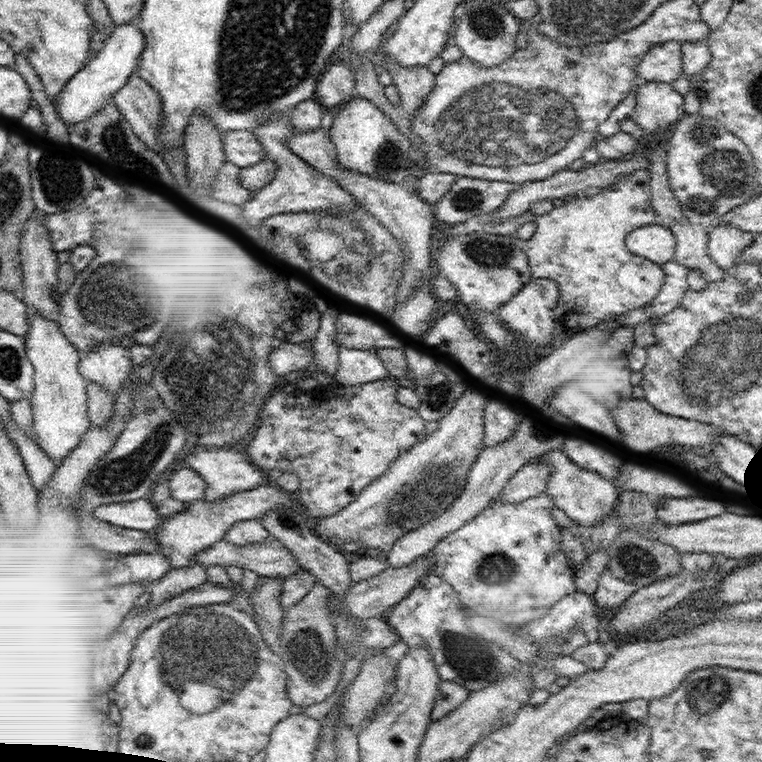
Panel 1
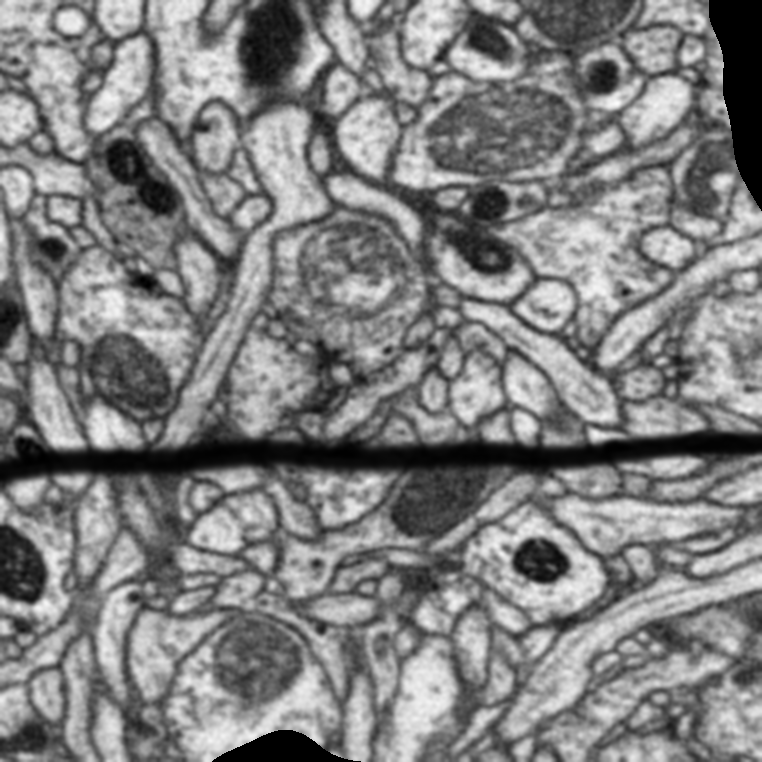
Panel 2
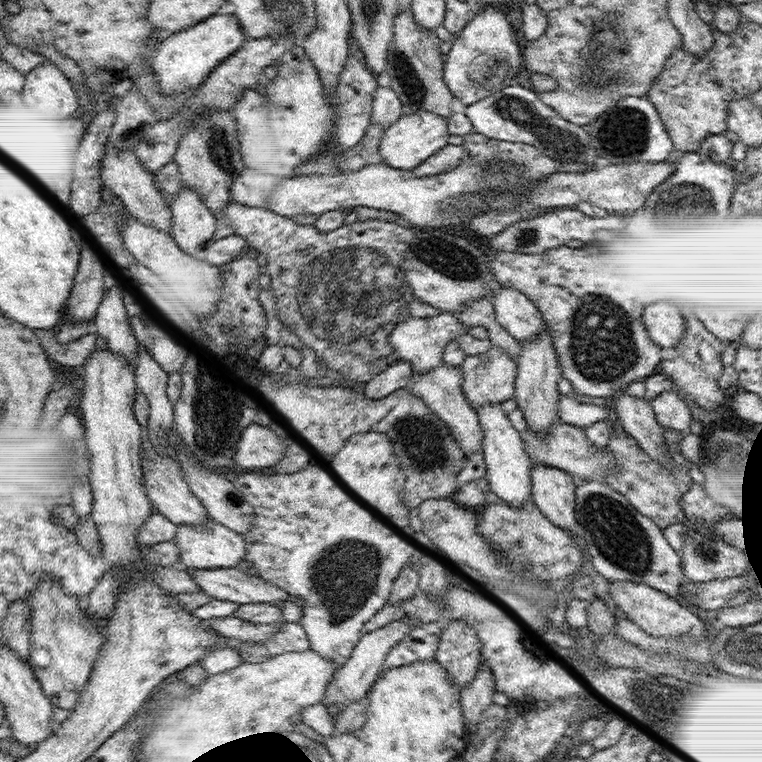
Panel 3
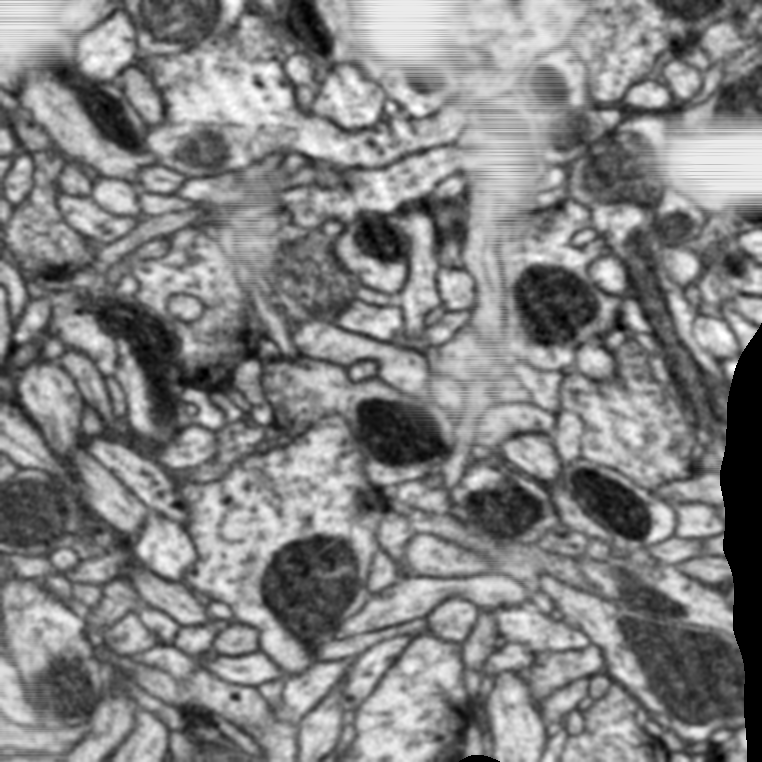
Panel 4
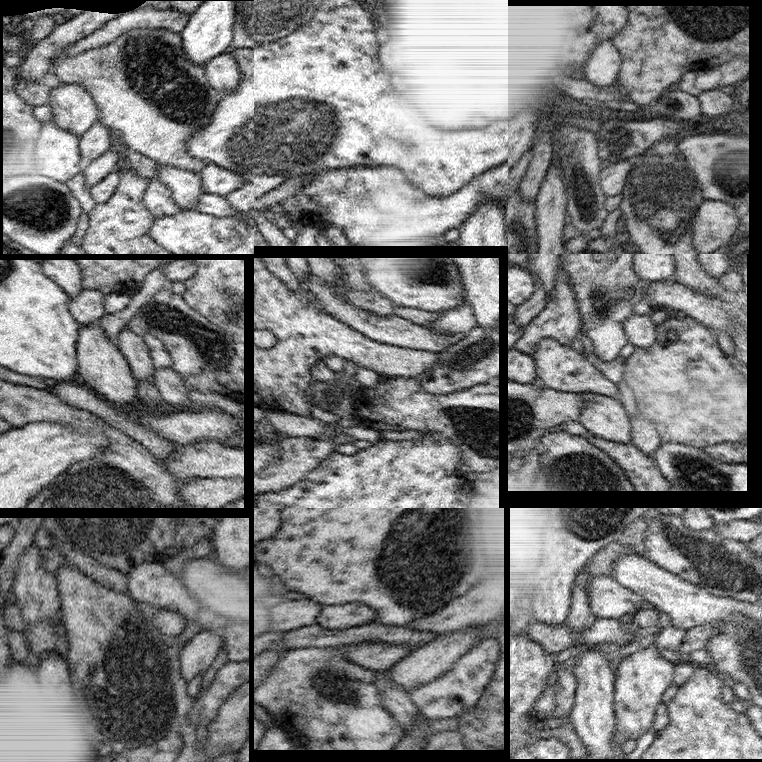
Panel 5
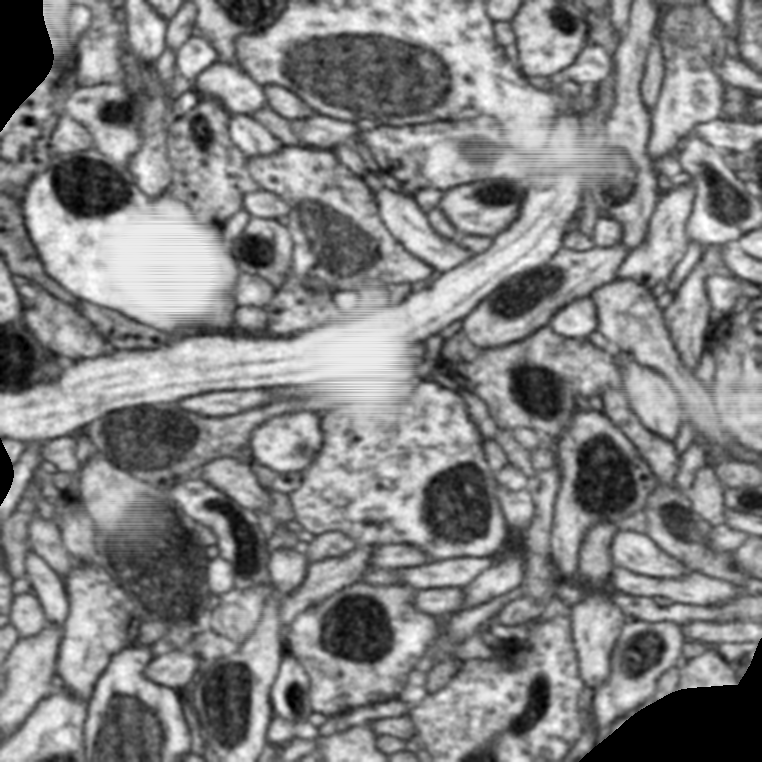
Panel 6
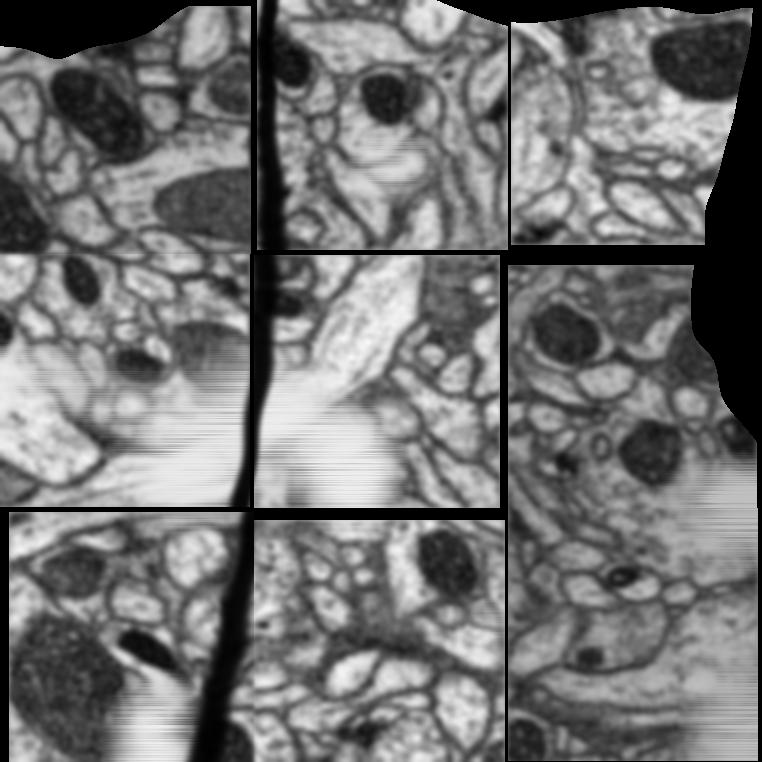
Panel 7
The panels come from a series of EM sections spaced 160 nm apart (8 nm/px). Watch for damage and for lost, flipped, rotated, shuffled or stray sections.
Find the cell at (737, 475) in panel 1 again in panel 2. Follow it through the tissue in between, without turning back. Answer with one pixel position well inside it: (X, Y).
(724, 422)

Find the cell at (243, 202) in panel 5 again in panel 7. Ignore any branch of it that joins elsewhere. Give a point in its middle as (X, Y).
(178, 264)

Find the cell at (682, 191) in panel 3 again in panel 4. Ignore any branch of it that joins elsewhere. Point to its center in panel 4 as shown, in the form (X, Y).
(621, 176)

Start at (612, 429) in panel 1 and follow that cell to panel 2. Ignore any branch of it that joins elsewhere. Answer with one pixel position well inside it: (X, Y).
(589, 394)

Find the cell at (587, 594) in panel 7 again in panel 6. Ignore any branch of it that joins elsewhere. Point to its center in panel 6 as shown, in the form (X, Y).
(756, 526)

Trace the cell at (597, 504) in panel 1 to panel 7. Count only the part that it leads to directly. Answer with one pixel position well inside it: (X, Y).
(398, 420)

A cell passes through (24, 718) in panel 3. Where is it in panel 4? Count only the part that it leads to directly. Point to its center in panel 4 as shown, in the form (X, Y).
(1, 678)

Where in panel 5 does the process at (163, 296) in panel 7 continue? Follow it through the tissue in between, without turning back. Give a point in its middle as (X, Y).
(158, 198)

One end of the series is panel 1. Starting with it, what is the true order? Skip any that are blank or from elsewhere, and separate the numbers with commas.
1, 2, 3, 4, 5, 6, 7

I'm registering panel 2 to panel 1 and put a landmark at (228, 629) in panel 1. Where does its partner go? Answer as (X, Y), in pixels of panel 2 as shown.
(267, 640)

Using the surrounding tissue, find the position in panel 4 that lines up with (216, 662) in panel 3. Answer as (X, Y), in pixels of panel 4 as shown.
(191, 699)

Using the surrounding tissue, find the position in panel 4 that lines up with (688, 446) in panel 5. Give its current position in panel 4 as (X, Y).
(614, 481)

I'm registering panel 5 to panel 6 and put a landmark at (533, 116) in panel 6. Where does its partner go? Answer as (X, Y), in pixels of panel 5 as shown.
(444, 169)

